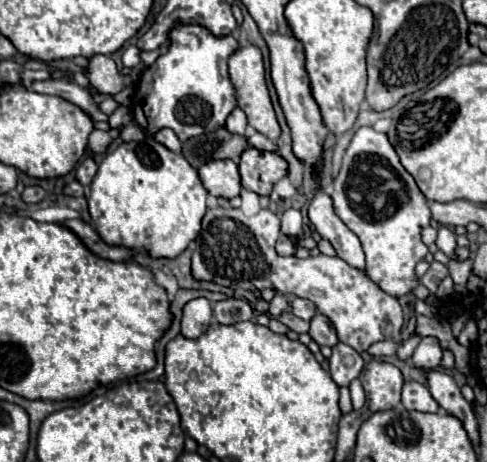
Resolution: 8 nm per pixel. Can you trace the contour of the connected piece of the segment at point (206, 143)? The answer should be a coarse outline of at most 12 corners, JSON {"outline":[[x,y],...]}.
{"outline":[[226,127],[182,143],[194,169],[212,159],[238,163],[248,139]]}

